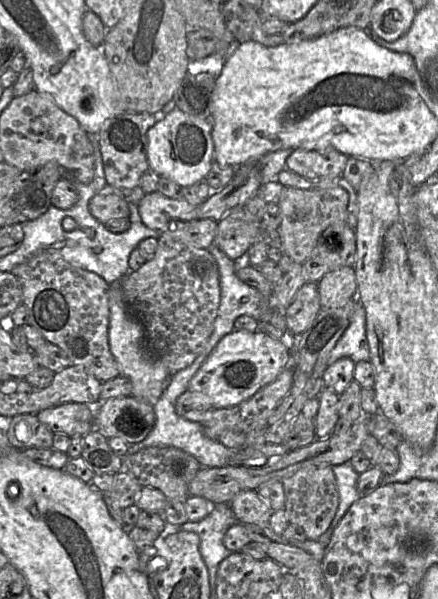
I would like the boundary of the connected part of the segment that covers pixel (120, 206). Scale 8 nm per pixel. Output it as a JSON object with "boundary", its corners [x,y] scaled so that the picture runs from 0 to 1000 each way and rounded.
{"boundary":[[[251,309],[237,311],[203,336],[203,354],[237,376],[253,367],[292,364],[297,359],[292,336],[283,329],[281,319]]]}

